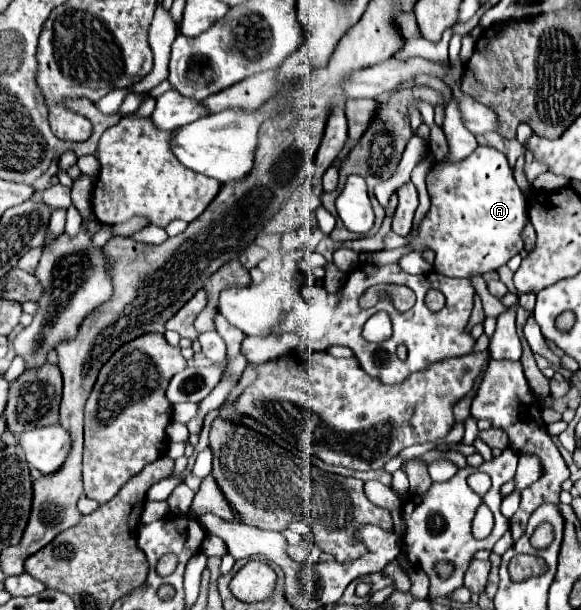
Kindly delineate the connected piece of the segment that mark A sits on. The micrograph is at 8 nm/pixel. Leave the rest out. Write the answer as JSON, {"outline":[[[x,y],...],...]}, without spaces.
{"outline":[[[415,102],[417,110],[423,116],[423,122],[431,128],[429,146],[433,154],[433,164],[427,174],[427,190],[431,196],[431,208],[425,216],[425,220],[419,226],[419,234],[413,240],[413,248],[431,248],[435,252],[435,272],[451,278],[471,278],[473,274],[485,274],[491,270],[497,270],[499,266],[507,264],[509,258],[519,254],[523,248],[521,230],[527,222],[527,202],[521,192],[521,188],[515,182],[513,170],[505,158],[503,152],[489,148],[489,146],[477,146],[477,150],[455,164],[441,164],[447,156],[447,140],[441,132],[441,128],[434,122],[434,107],[425,102]]]}

